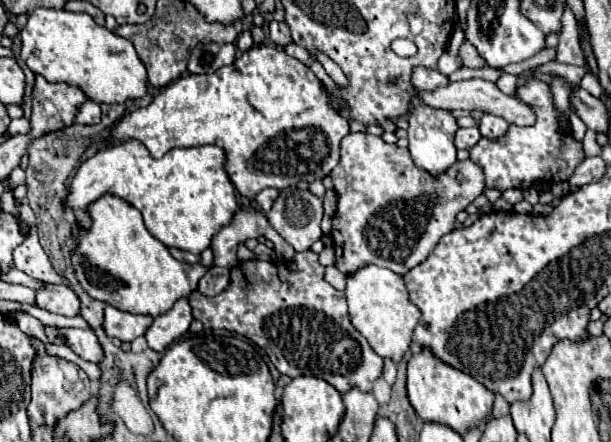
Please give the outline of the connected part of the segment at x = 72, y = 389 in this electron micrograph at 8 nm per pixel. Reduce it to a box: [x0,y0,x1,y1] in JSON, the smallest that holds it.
[27,340,89,426]

